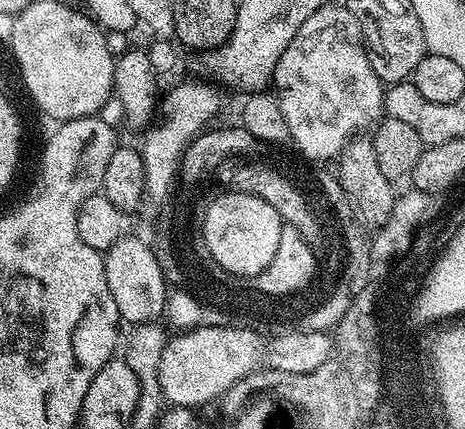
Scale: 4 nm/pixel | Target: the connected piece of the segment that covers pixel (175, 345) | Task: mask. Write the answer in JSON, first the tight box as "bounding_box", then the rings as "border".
{"bounding_box":[159,324,263,408],"border":[[[208,324],[198,325],[196,328],[189,328],[186,334],[178,338],[170,337],[163,348],[163,358],[159,360],[159,384],[163,388],[163,396],[166,403],[173,406],[186,408],[198,408],[204,402],[212,398],[220,399],[231,387],[243,376],[252,374],[258,369],[263,358],[263,342],[257,339],[258,331],[253,328],[242,328],[239,326],[214,326]]]}

